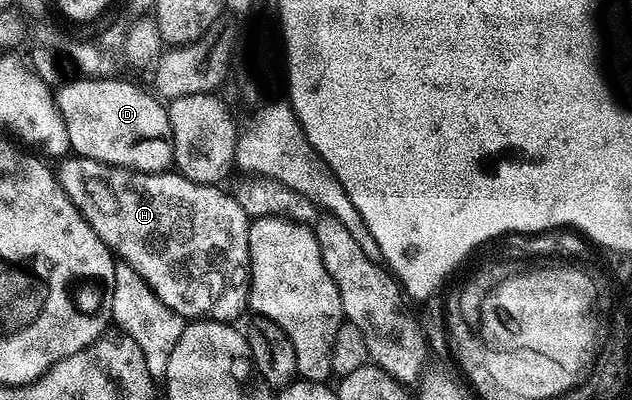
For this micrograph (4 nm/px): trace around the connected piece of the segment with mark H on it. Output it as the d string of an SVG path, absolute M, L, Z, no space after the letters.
M67 156L58 163L57 177L59 187L73 200L77 212L101 236L103 243L110 248L112 254L120 263L127 263L132 266L141 280L160 298L173 312L177 313L184 320L204 320L211 319L215 322L234 323L235 317L249 306L249 279L251 277L251 257L249 256L249 228L252 219L248 218L245 208L241 208L238 197L234 193L226 194L219 190L218 185L202 186L193 180L189 180L185 175L178 172L160 172L150 174L144 170L131 170L128 166L111 166L108 162L98 162L92 158L80 158L78 156Z

